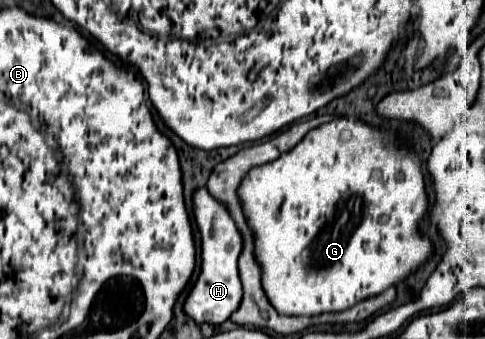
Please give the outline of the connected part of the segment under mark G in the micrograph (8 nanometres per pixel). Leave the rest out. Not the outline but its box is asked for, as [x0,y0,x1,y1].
[239,117,433,315]

